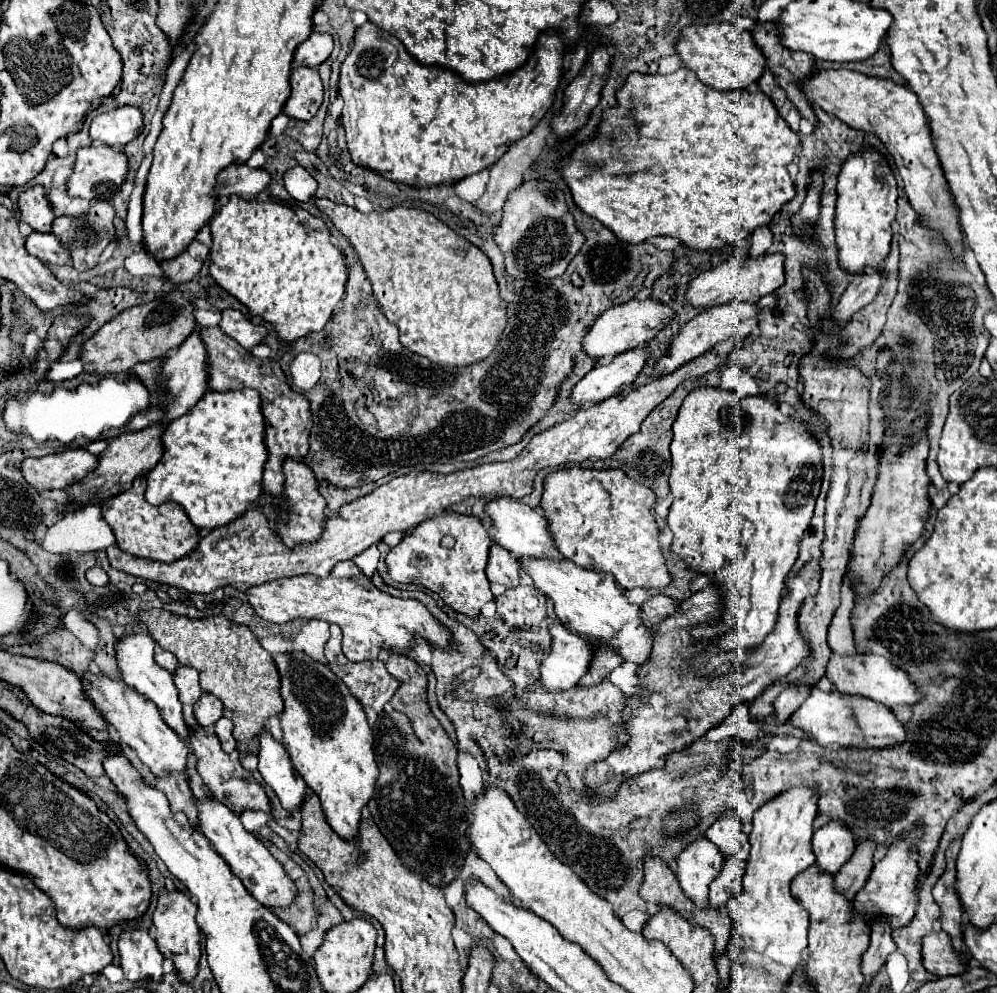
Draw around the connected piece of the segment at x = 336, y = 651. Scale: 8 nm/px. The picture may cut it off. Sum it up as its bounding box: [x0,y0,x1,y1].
[324,625,400,713]

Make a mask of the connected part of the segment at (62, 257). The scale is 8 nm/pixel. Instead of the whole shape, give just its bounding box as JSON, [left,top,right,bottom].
[26,231,70,265]

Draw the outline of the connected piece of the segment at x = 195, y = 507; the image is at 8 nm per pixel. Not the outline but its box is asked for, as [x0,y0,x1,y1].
[146,391,266,529]

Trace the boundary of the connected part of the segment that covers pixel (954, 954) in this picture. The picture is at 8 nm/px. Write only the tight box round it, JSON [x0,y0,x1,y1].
[922,931,972,977]

